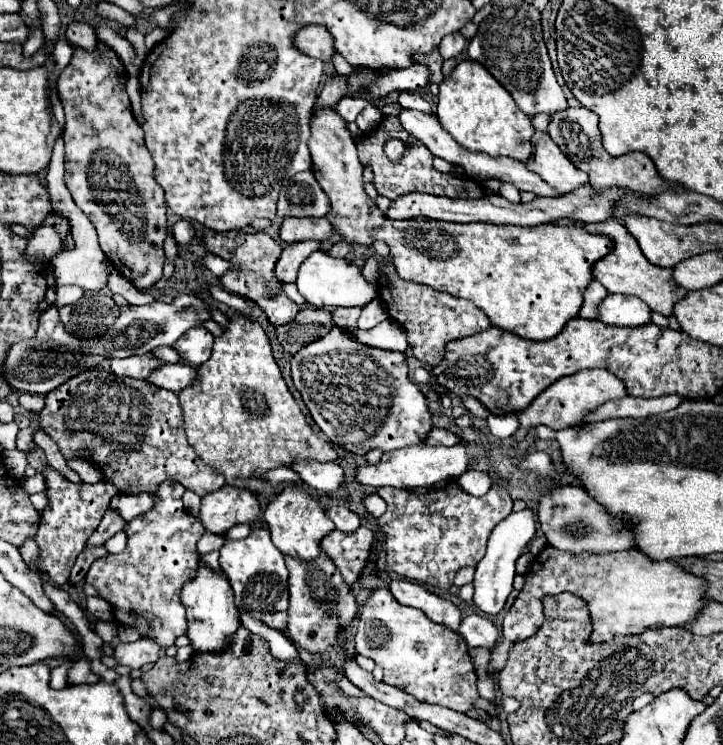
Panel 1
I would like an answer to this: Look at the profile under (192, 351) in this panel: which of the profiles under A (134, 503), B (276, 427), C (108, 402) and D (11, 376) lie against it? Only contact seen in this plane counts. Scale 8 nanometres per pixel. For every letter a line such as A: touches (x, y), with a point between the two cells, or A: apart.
A: apart
B: touches (210, 354)
C: apart
D: touches (184, 332)

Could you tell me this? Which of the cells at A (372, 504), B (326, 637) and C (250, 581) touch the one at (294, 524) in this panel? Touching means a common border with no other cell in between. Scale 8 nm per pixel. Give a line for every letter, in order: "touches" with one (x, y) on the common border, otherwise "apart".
A: apart
B: touches (302, 560)
C: touches (273, 542)

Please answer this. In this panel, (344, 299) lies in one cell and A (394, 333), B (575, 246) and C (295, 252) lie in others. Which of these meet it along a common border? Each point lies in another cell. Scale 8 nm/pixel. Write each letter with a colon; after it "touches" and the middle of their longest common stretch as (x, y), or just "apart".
A: apart
B: touches (335, 256)
C: touches (302, 263)

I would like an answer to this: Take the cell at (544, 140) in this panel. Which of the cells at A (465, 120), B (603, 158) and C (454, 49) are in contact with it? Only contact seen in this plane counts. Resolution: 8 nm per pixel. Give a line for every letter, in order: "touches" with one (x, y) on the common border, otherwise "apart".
A: touches (531, 145)
B: touches (568, 158)
C: apart

